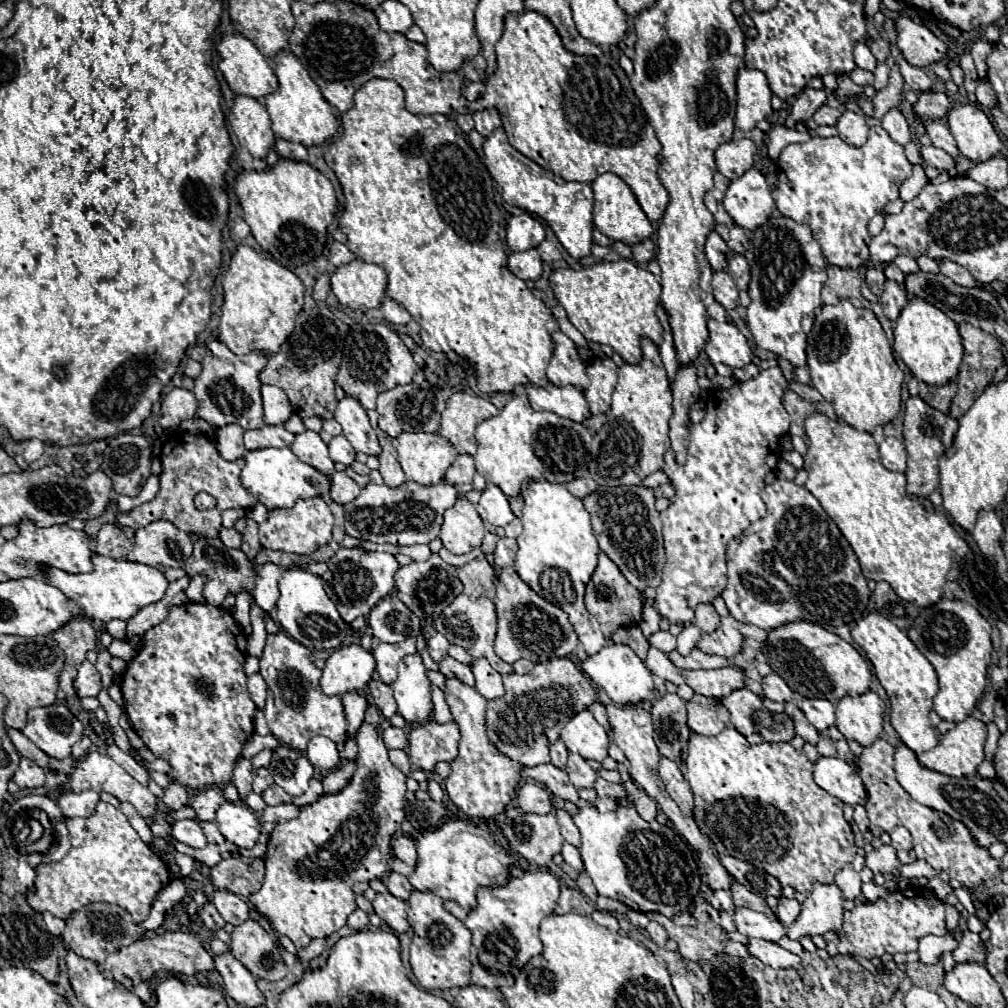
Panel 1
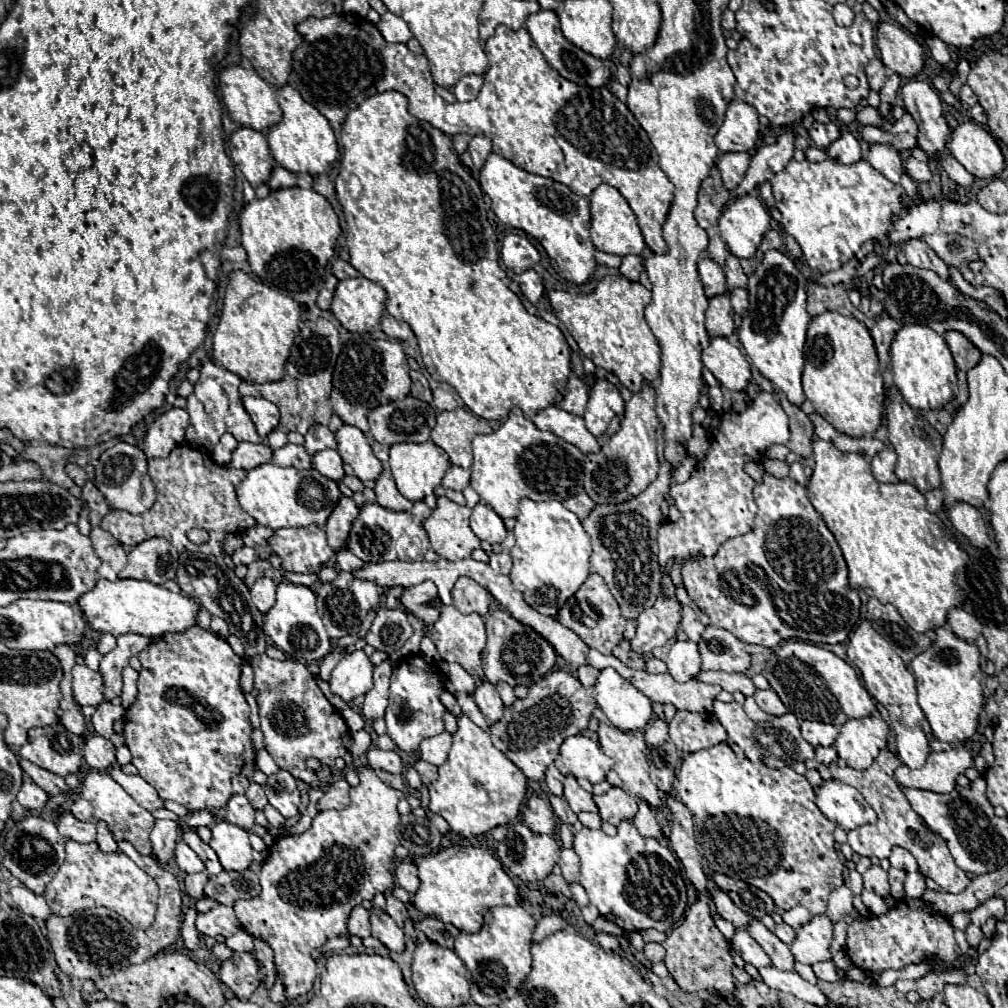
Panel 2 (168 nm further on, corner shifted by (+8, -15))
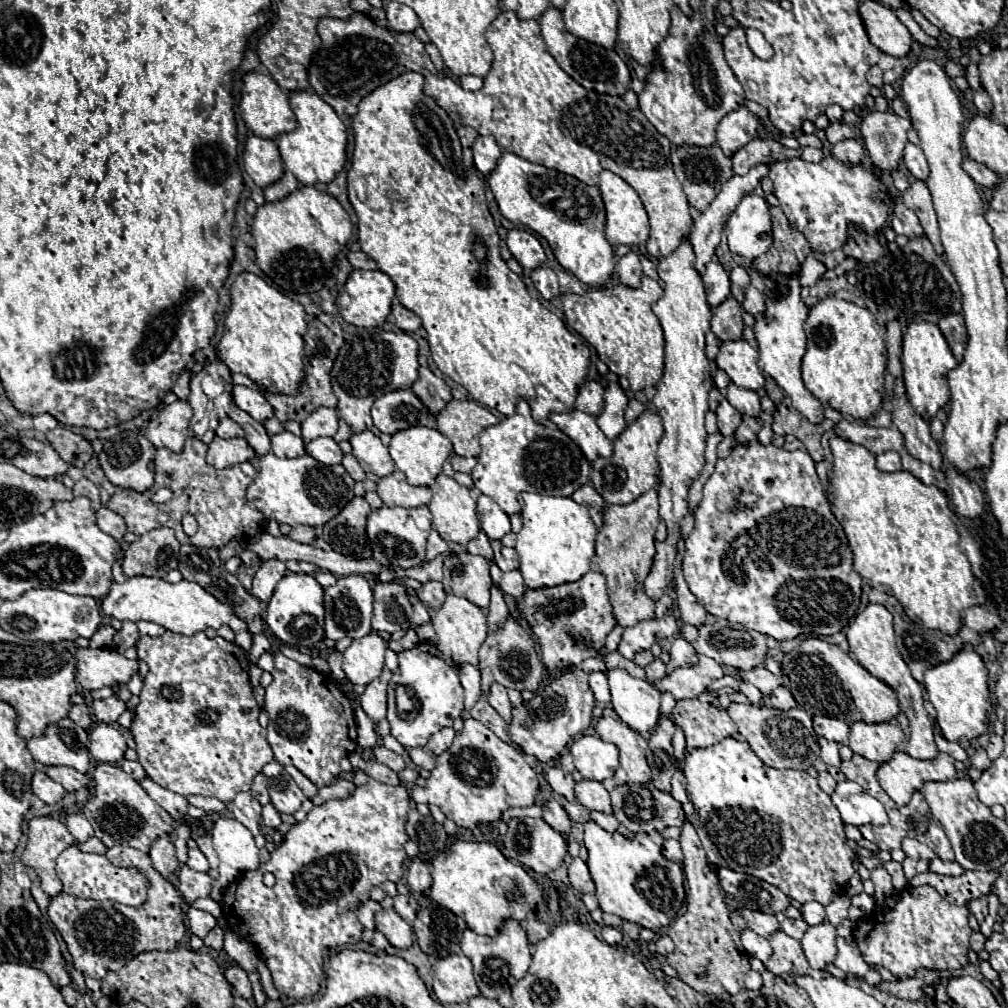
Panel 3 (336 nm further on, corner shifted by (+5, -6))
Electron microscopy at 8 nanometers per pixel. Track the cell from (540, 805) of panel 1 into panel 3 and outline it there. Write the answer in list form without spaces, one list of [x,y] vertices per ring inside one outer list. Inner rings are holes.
[[[548,800],[546,802],[546,810],[544,810],[544,822],[550,824],[556,832],[562,832],[562,834],[568,834],[572,830],[572,822],[570,822],[570,816],[566,814],[566,810],[562,810],[562,804],[558,800]]]

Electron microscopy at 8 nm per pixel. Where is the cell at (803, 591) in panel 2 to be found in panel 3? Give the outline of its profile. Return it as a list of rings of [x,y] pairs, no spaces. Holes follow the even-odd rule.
[[[758,440],[738,444],[728,458],[716,462],[702,494],[702,502],[694,512],[694,530],[688,536],[682,570],[692,594],[706,612],[776,640],[792,640],[802,634],[836,634],[856,616],[862,578],[852,566],[846,534],[830,510],[828,492],[820,484],[814,460],[806,450],[788,452],[774,444],[764,446]],[[740,492],[756,494],[756,504],[740,508]]]

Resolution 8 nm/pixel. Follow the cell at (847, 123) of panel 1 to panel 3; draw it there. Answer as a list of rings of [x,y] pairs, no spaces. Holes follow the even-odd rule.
[[[844,140],[844,142],[838,142],[832,146],[832,154],[834,158],[838,158],[840,162],[846,162],[846,164],[860,164],[864,160],[864,146],[858,142],[858,140]]]

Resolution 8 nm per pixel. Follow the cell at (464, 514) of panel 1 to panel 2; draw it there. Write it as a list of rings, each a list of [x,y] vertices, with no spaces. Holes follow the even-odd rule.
[[[447,497],[437,499],[433,515],[425,521],[431,549],[447,559],[461,561],[471,557],[471,551],[481,547],[481,539],[469,527],[471,509],[449,501]]]

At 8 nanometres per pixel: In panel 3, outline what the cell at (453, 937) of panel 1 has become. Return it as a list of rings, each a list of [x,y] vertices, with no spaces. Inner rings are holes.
[[[452,954],[436,962],[434,994],[442,1004],[462,1004],[480,996],[472,974],[472,962],[464,954]]]

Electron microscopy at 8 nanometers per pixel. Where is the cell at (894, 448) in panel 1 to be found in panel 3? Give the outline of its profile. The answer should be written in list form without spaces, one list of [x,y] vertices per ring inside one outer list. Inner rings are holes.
[[[882,452],[876,456],[876,466],[882,470],[882,472],[896,472],[896,470],[902,470],[902,464],[900,464],[900,454],[898,452]]]

